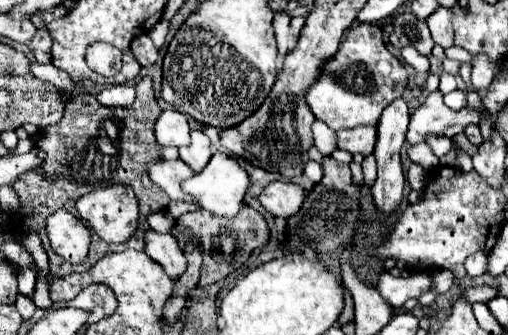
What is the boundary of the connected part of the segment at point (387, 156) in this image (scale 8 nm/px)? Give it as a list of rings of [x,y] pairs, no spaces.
[[[402,97],[396,98],[384,112],[382,118],[378,122],[378,140],[376,140],[376,148],[374,148],[374,156],[378,162],[378,178],[372,186],[372,194],[376,200],[378,210],[390,214],[392,210],[398,208],[400,200],[402,200],[402,188],[404,188],[404,172],[400,166],[400,148],[404,146],[404,134],[408,128],[410,121],[410,113],[404,104]]]

